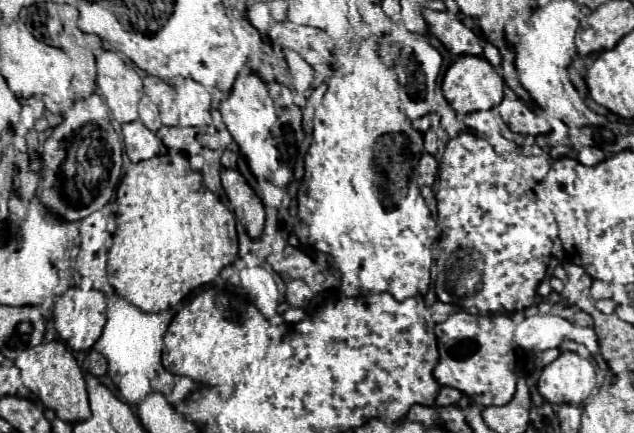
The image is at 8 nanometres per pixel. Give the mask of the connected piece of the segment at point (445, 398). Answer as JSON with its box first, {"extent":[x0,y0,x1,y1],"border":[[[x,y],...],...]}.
{"extent":[436,388,460,408],"border":[[[442,388],[442,390],[438,392],[438,396],[436,396],[436,404],[438,404],[440,408],[446,408],[446,406],[450,406],[450,404],[456,404],[458,398],[460,398],[460,392],[458,392],[458,390],[454,390],[454,388]]]}

